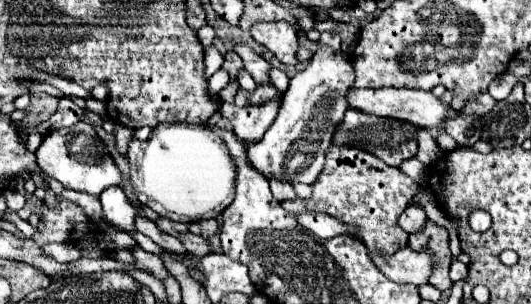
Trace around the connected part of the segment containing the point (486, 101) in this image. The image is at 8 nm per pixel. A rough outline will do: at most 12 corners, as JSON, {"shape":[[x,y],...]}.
{"shape":[[480,93],[462,111],[470,115],[490,113],[496,101]]}

